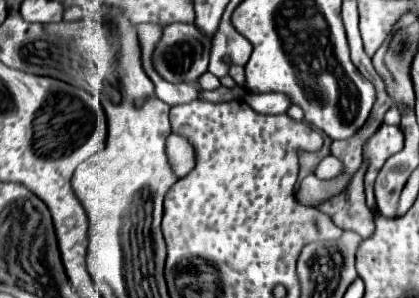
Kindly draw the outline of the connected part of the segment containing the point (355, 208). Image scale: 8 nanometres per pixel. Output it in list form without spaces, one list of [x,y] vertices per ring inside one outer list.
[[[363,161],[361,167],[351,175],[349,185],[343,193],[333,195],[333,199],[325,199],[317,205],[319,211],[327,213],[333,221],[345,221],[347,231],[355,231],[363,239],[369,237],[375,229],[373,225],[373,211],[367,211],[365,193],[363,193],[363,177],[367,171],[367,163]]]

